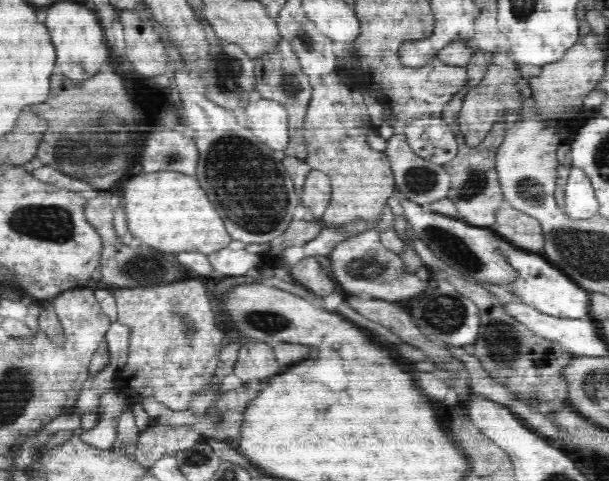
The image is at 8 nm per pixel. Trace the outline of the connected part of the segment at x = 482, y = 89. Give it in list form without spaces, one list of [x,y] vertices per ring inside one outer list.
[[[502,48],[491,52],[490,64],[486,69],[485,79],[481,81],[464,99],[458,116],[458,126],[464,141],[471,147],[481,144],[492,126],[499,121],[499,117],[505,117],[507,113],[517,113],[523,109],[523,97],[517,93],[517,85],[522,77],[517,70],[518,65],[505,53]]]

